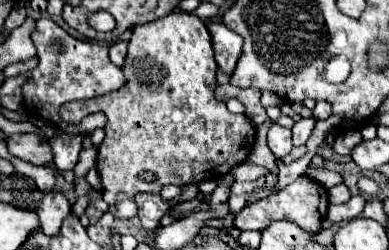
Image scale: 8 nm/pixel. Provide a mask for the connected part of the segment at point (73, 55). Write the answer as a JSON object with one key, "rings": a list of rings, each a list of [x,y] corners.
{"rings":[[[43,17],[37,21],[37,27],[31,33],[31,39],[37,47],[39,63],[35,69],[25,73],[27,81],[25,81],[25,87],[21,87],[25,111],[31,115],[53,121],[63,133],[71,133],[71,135],[89,135],[95,129],[103,127],[105,117],[99,113],[85,117],[79,125],[67,125],[59,117],[59,107],[67,101],[91,99],[91,97],[99,97],[99,95],[105,95],[109,91],[123,87],[125,77],[123,77],[121,69],[117,69],[111,63],[111,59],[107,55],[107,47],[99,45],[99,43],[87,43],[87,41],[79,41],[79,39],[71,37],[65,29],[61,29],[49,17]]]}

